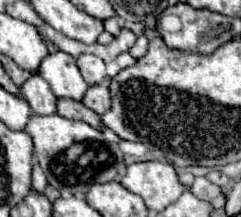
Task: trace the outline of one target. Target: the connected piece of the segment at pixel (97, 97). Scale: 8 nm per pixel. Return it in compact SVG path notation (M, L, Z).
M95 84L91 86L85 96L83 96L83 104L91 110L95 110L99 116L103 116L107 112L107 108L111 108L111 94L109 94L109 86L107 84Z

